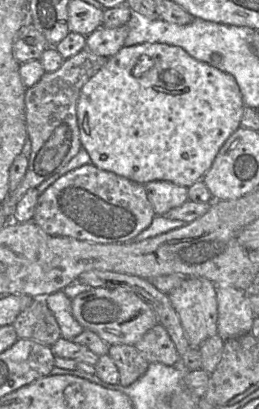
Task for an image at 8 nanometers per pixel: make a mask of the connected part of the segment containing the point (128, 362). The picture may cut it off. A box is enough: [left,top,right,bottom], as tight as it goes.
[108,345,149,386]

